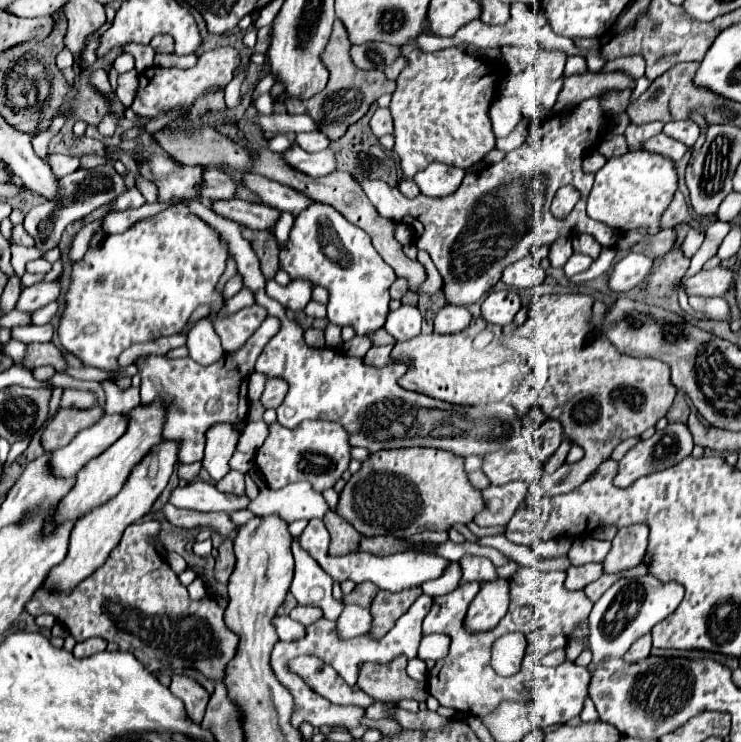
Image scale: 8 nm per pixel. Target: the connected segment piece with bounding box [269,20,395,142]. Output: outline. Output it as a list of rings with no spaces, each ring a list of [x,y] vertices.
[[[335,20],[333,22],[333,32],[329,36],[329,42],[321,54],[321,62],[325,64],[325,68],[329,70],[329,82],[325,86],[323,92],[319,92],[317,96],[313,98],[307,98],[307,100],[299,100],[299,98],[289,98],[285,96],[285,88],[281,82],[275,82],[273,88],[271,88],[271,98],[275,102],[283,102],[287,112],[289,114],[309,114],[315,122],[317,122],[317,128],[321,134],[325,134],[331,142],[339,140],[345,130],[355,124],[361,116],[365,116],[365,112],[369,110],[369,106],[383,94],[393,94],[395,92],[395,80],[387,80],[385,74],[381,70],[365,70],[361,72],[349,58],[349,40],[345,38],[345,26]]]

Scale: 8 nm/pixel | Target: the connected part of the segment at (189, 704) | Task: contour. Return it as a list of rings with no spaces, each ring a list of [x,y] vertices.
[[[173,676],[169,690],[173,692],[173,696],[177,696],[177,698],[183,700],[187,718],[191,722],[199,724],[203,720],[205,706],[209,702],[207,690],[203,686],[199,686],[193,678],[187,678],[187,676]]]

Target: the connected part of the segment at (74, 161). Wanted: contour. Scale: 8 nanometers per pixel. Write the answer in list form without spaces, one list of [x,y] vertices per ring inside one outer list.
[[[51,154],[47,156],[47,164],[51,166],[53,174],[57,178],[63,178],[71,172],[75,172],[79,168],[79,158],[71,158],[71,156],[61,156],[61,154]]]

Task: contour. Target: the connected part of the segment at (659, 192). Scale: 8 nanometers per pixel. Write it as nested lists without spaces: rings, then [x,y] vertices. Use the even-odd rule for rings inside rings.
[[[647,150],[627,152],[625,156],[607,160],[595,174],[595,184],[587,196],[587,216],[625,234],[643,228],[653,236],[661,230],[661,216],[677,192],[677,172],[669,158]]]

